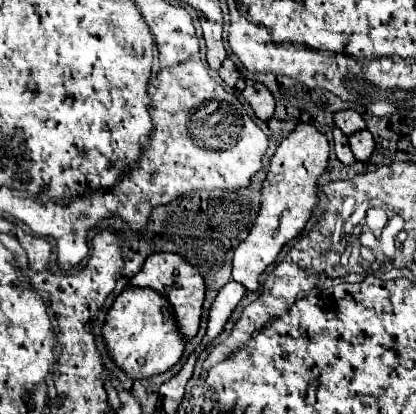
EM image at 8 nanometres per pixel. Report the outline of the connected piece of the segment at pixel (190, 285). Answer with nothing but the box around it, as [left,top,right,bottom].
[128,252,206,338]

